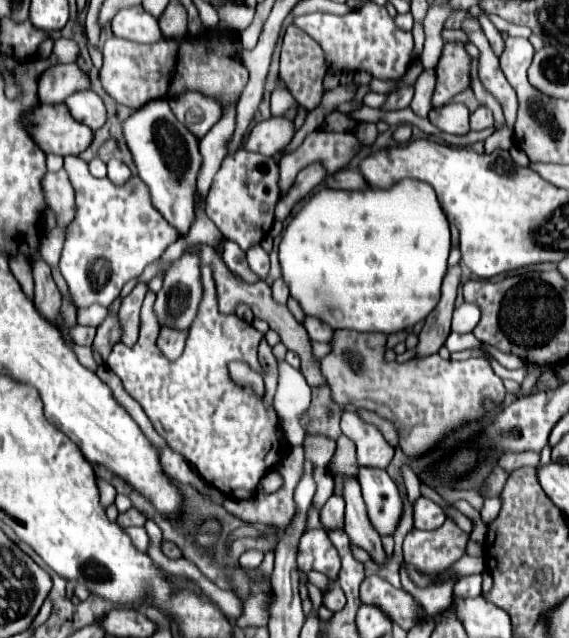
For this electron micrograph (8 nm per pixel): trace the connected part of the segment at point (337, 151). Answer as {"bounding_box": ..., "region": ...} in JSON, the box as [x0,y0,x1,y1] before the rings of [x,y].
{"bounding_box":[279,130,361,194],"region":[[[315,130],[305,138],[305,142],[291,154],[279,160],[279,188],[281,194],[289,190],[289,186],[295,182],[295,176],[301,168],[309,166],[311,162],[321,160],[329,174],[335,174],[341,170],[357,152],[361,144],[351,134],[329,134],[323,130]]]}

